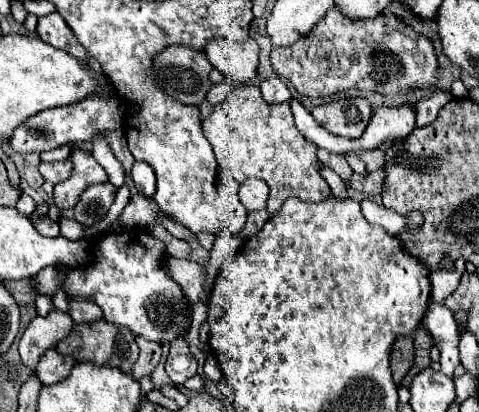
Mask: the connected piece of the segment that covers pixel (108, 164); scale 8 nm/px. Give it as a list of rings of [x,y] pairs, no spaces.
[[[99,135],[93,137],[93,151],[91,155],[103,165],[103,169],[109,175],[109,183],[113,183],[117,189],[123,185],[125,179],[125,171],[123,165],[115,159],[115,155],[111,155],[111,151],[107,151],[107,147],[103,147],[103,143],[99,143]]]

